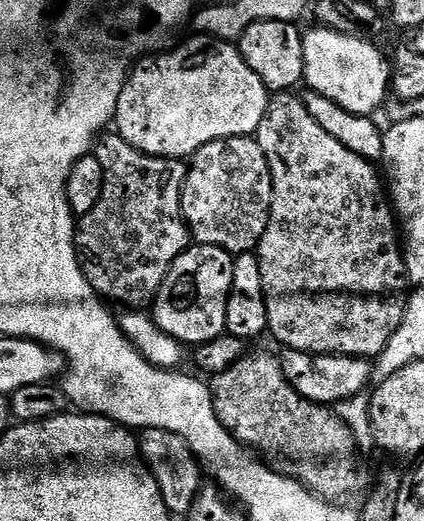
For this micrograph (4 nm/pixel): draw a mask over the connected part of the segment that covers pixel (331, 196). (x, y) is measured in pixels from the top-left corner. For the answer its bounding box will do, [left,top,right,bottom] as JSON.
[256,92,408,360]

